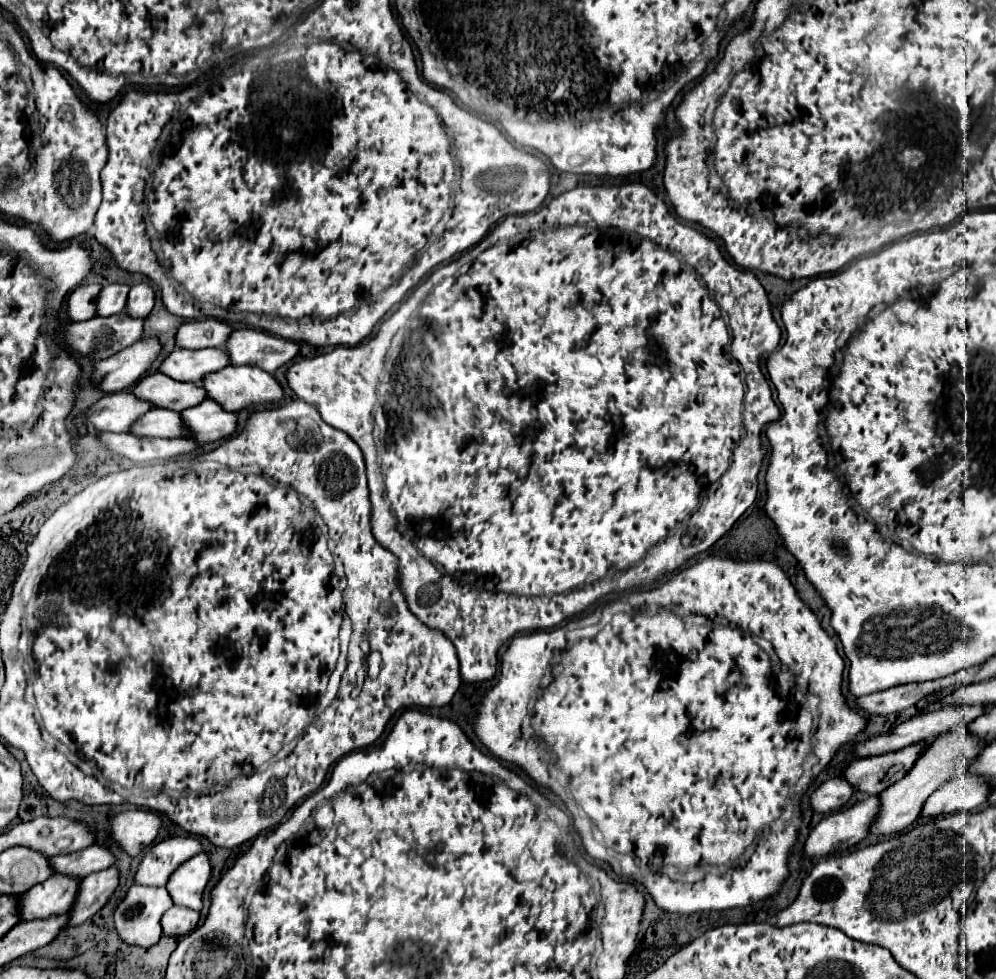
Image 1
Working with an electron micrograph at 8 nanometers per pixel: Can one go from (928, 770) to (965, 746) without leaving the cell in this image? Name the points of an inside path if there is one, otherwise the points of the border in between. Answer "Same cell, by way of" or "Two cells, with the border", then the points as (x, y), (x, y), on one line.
Same cell, by way of (944, 750)

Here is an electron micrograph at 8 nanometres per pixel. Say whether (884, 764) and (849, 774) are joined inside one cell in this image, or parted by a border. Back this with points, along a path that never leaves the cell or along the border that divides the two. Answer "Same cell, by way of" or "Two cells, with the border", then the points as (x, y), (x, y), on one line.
Same cell, by way of (867, 768)

